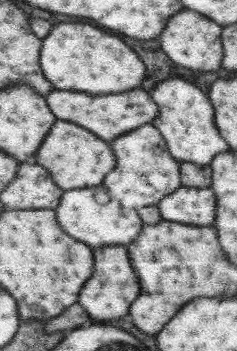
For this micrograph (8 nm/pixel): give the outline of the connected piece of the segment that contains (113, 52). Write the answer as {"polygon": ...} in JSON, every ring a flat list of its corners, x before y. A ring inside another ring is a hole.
{"polygon":[[64,22,46,38,42,68,56,88,82,90,88,94,126,92,140,86,144,80,144,64,132,48,120,38,80,22]]}

